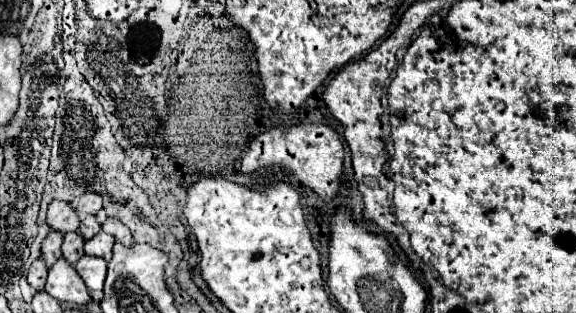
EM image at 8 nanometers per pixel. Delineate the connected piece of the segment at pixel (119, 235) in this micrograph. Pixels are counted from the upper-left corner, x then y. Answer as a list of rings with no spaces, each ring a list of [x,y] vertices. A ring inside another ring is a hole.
[[[108,218],[108,220],[102,224],[102,230],[108,232],[108,234],[112,234],[118,242],[122,242],[122,244],[126,244],[126,246],[132,244],[132,234],[130,234],[130,230],[128,230],[118,218]]]

